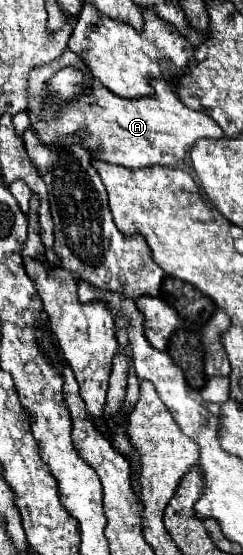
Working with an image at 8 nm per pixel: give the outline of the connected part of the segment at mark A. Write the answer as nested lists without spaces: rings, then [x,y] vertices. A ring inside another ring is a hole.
[[[65,49],[57,61],[47,63],[45,67],[35,67],[29,71],[29,121],[31,129],[35,131],[37,139],[41,139],[47,147],[69,147],[69,143],[81,143],[85,151],[101,161],[109,161],[113,165],[121,165],[127,169],[141,169],[151,165],[161,167],[177,167],[185,161],[189,149],[197,139],[221,139],[223,131],[205,115],[203,111],[193,111],[181,103],[173,85],[163,79],[153,79],[155,93],[145,99],[121,99],[113,95],[103,83],[93,79],[93,95],[85,99],[73,99],[73,103],[63,105],[61,109],[45,107],[45,79],[59,67],[81,67],[81,57],[75,55],[71,49]],[[83,131],[85,135],[79,137],[77,133]]]

